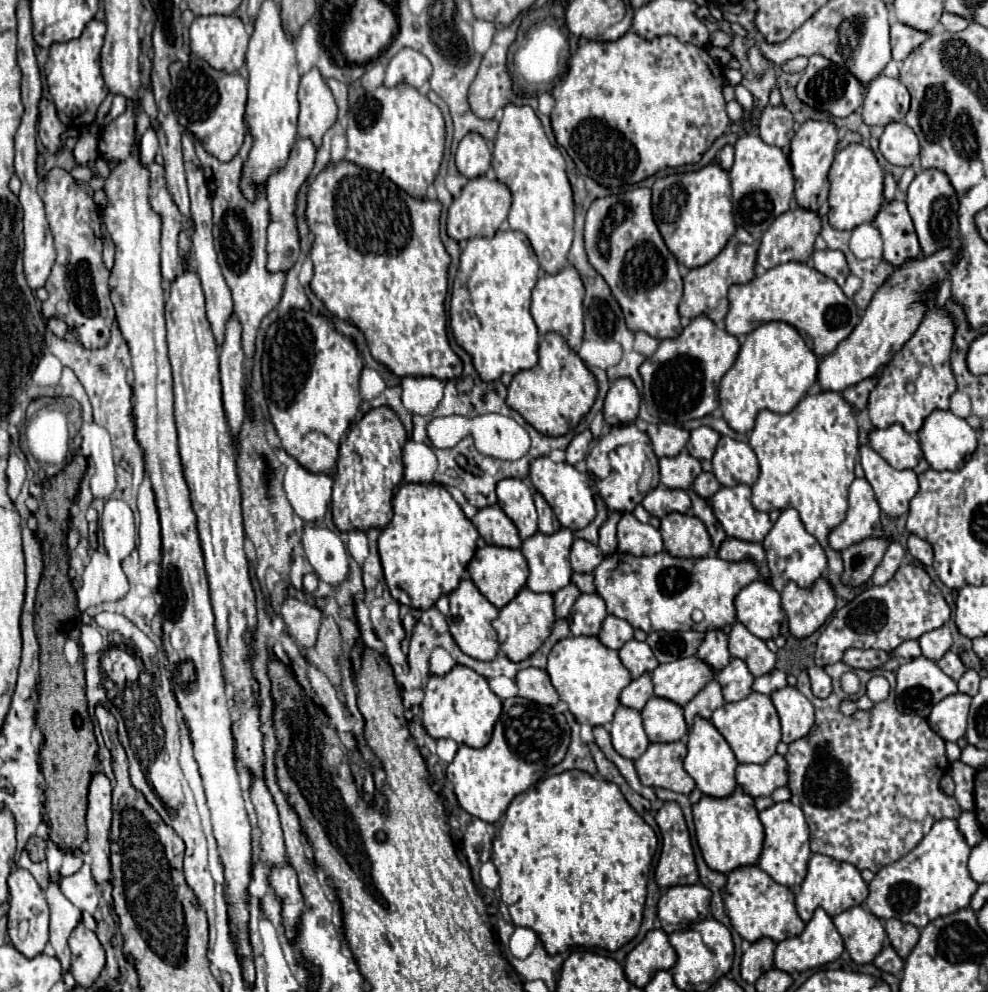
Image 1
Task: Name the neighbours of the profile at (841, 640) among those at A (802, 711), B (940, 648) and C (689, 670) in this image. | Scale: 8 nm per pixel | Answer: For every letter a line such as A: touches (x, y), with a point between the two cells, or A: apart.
A: apart
B: touches (929, 631)
C: apart

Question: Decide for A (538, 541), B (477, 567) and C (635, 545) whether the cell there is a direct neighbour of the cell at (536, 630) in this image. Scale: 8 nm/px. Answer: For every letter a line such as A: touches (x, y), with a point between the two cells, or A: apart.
A: touches (537, 592)
B: touches (513, 598)
C: apart

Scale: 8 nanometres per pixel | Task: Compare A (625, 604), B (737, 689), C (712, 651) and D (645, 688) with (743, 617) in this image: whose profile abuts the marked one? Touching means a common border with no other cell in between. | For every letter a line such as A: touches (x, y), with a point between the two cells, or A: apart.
A: touches (737, 594)
B: apart
C: apart
D: apart

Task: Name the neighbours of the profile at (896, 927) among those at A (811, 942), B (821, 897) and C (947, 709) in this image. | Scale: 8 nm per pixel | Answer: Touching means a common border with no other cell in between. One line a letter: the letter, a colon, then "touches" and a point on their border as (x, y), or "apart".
A: apart
B: apart
C: apart

